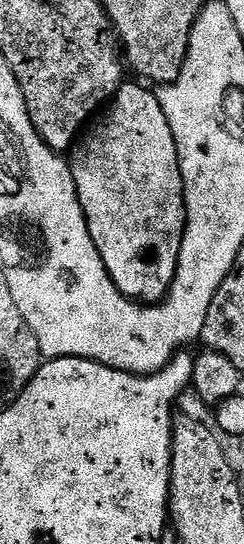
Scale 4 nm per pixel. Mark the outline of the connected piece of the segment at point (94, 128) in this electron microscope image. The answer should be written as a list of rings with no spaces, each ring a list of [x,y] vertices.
[[[123,81],[114,93],[108,105],[79,133],[75,143],[68,151],[68,161],[72,180],[76,184],[76,196],[80,200],[80,208],[84,212],[84,220],[88,224],[88,232],[92,236],[92,244],[96,244],[96,252],[100,252],[100,260],[104,260],[104,268],[108,276],[116,284],[116,288],[126,298],[143,304],[157,304],[166,296],[178,267],[178,249],[182,247],[182,231],[186,227],[186,201],[182,195],[182,173],[178,163],[178,145],[172,136],[172,128],[168,128],[168,120],[164,116],[164,108],[160,108],[160,100],[153,89],[139,84],[137,81]]]

